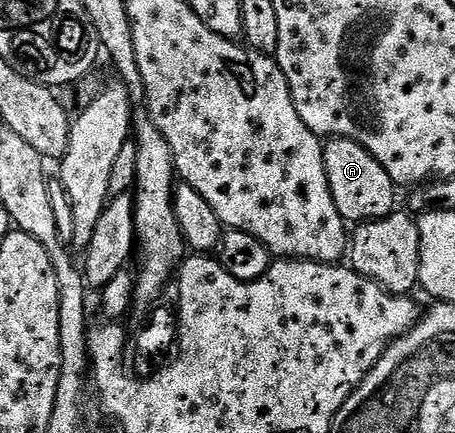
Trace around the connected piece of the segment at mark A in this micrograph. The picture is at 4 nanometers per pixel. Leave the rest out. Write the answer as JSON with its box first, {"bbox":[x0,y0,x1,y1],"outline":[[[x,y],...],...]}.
{"bbox":[322,137,396,224],"outline":[[[330,137],[325,140],[322,156],[332,201],[336,201],[336,209],[347,224],[370,223],[373,219],[383,219],[394,214],[396,185],[392,177],[388,177],[384,165],[380,165],[380,161],[376,161],[376,157],[372,157],[364,145],[351,139]]]}

